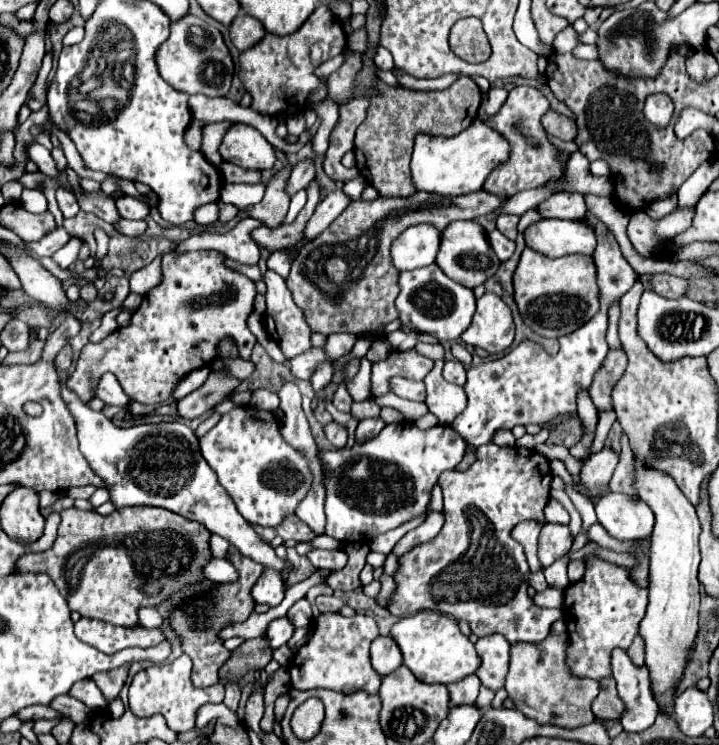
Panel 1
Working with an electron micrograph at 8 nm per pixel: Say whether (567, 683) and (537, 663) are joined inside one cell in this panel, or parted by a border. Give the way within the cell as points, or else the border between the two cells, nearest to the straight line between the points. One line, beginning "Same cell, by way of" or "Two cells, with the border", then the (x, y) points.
Same cell, by way of (551, 674)

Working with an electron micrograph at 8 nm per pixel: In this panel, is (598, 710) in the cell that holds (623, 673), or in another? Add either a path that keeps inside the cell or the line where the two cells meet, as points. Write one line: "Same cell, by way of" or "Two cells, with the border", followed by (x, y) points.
Two cells, with the border (612, 676), (616, 680), (618, 695), (621, 697), (621, 700), (625, 703), (626, 706), (626, 712), (622, 715), (622, 717), (620, 717), (619, 721)

